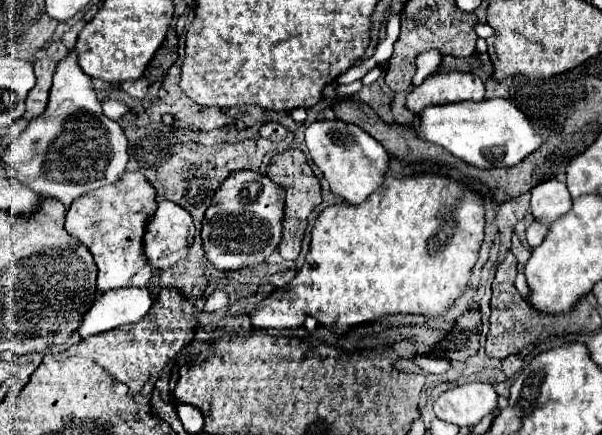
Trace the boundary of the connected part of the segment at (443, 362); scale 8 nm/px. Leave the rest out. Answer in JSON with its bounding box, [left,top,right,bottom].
[416,357,450,374]

